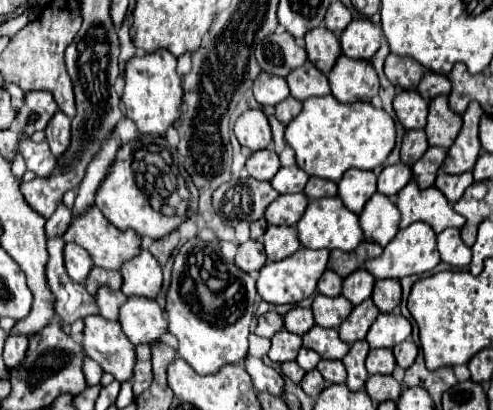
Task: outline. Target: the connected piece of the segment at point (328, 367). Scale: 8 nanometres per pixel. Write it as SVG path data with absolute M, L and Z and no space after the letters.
M321 359L317 365L317 371L325 377L327 383L345 383L345 365L341 361L331 361L331 359Z

